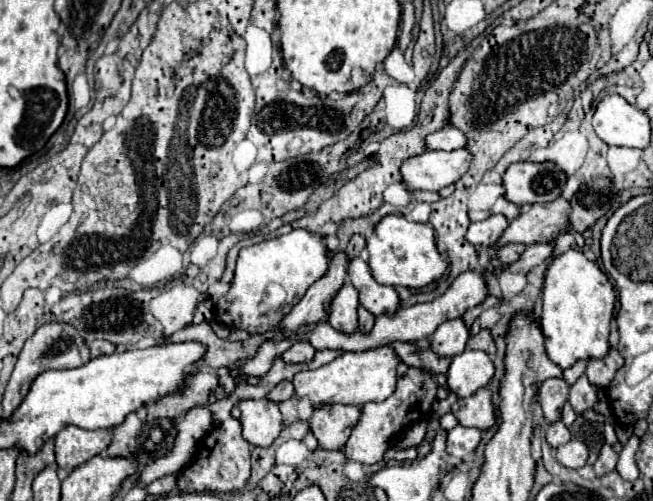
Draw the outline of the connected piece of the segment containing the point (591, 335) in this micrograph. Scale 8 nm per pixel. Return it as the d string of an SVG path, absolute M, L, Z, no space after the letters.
M568 250L552 260L544 276L540 326L546 342L546 354L560 368L570 368L576 360L604 358L608 354L608 332L614 316L616 292L600 266L588 260L580 250Z

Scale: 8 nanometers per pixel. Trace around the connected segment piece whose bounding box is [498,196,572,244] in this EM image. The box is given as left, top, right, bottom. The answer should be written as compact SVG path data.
M558 196L552 202L544 204L532 204L532 208L526 214L520 214L502 234L498 244L538 244L538 242L550 242L556 238L558 232L562 232L568 226L568 214L572 206L570 200Z

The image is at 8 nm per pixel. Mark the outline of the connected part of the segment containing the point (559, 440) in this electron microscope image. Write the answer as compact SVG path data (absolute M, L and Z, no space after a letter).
M562 420L550 424L548 430L546 430L546 440L548 440L548 444L550 444L552 448L556 448L556 446L568 442L570 438L572 438L572 436L570 436L570 430L564 426Z

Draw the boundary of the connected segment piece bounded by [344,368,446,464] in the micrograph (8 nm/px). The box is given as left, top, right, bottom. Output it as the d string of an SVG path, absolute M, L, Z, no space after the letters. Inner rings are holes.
M408 368L406 376L398 378L396 390L390 398L386 398L384 402L368 402L362 406L362 416L358 420L358 424L354 426L350 438L344 444L344 454L346 454L346 462L354 460L360 464L374 464L378 460L382 460L384 452L392 446L392 436L400 434L406 426L418 422L420 418L430 416L430 408L432 402L436 400L436 390L438 386L446 386L446 376L436 376L428 370L422 368Z

